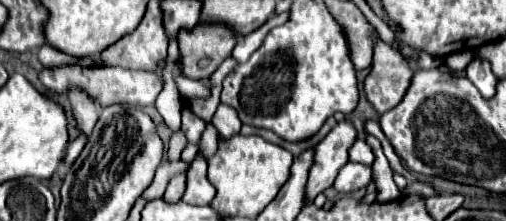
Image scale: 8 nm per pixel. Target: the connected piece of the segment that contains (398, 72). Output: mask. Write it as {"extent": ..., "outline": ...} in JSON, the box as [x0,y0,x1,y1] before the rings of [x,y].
{"extent":[365,33,411,113],"outline":[[[374,33],[375,45],[371,73],[365,79],[365,95],[377,113],[383,113],[399,103],[403,89],[407,89],[411,69],[391,51],[391,47]]]}

